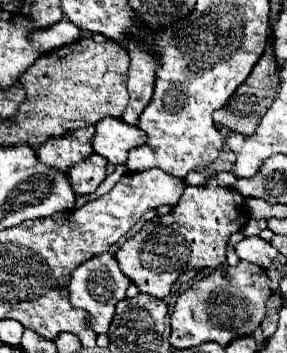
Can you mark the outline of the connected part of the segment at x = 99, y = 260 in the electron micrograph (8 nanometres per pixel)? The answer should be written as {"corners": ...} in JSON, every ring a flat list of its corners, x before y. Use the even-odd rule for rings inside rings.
{"corners":[[101,253,95,255,87,261,83,261,73,273,71,273,71,281,69,281,69,299,73,307,81,307,91,315,91,325,95,329,95,333,107,333,113,313,115,313,115,305,119,299,125,297,127,287,131,283,127,281,127,277,123,277,121,269,117,267,117,259,113,253]]}

